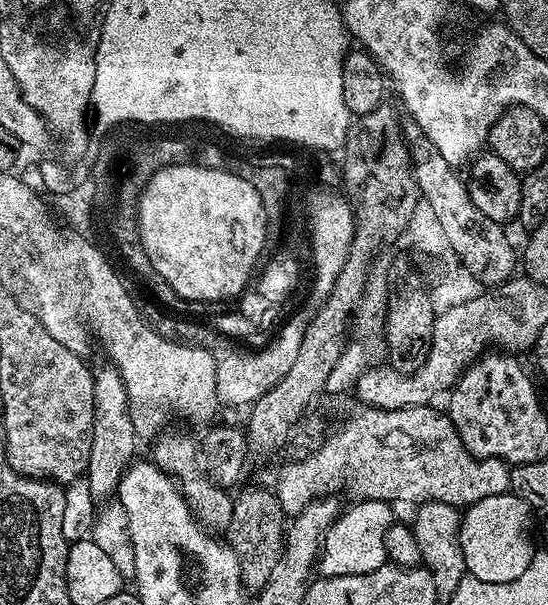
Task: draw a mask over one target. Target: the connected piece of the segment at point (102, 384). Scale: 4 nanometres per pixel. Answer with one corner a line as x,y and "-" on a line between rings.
105,365
94,374
94,428
90,434
90,456
85,478
95,500
106,501
117,492
118,482
134,456
136,436
126,405
126,390
120,373
113,365

